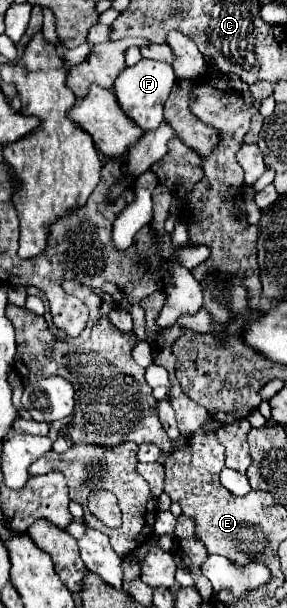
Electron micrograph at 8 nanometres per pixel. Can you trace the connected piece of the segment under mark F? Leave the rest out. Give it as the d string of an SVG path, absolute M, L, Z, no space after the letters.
M140 59L136 65L126 67L116 77L114 95L118 99L120 109L146 133L146 131L158 129L158 125L164 121L162 107L174 85L176 85L176 75L172 71L170 63L162 63L162 61L154 61L154 59Z

